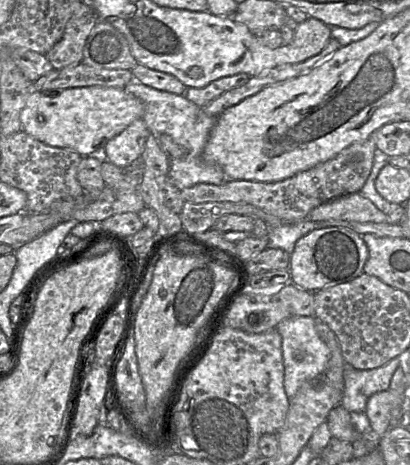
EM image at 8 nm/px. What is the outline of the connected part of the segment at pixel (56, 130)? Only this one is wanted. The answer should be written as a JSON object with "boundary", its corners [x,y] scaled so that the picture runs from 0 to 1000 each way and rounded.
{"boundary":[[[183,187],[146,198],[83,194],[49,243],[54,282],[127,316],[168,320],[200,338],[249,331],[259,308],[305,280],[324,260],[349,252],[349,222],[302,191],[276,187]]]}

